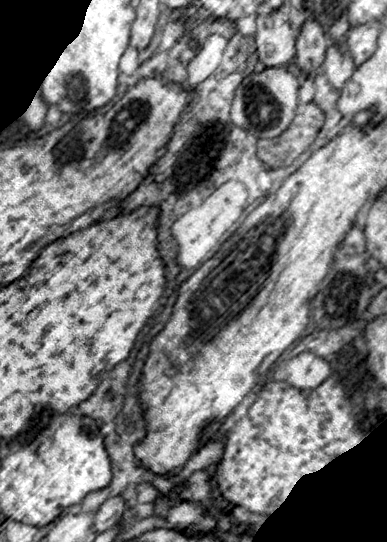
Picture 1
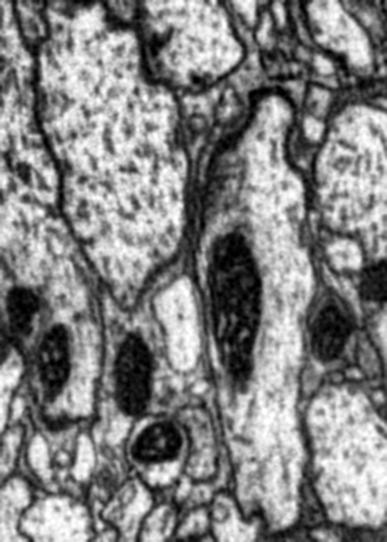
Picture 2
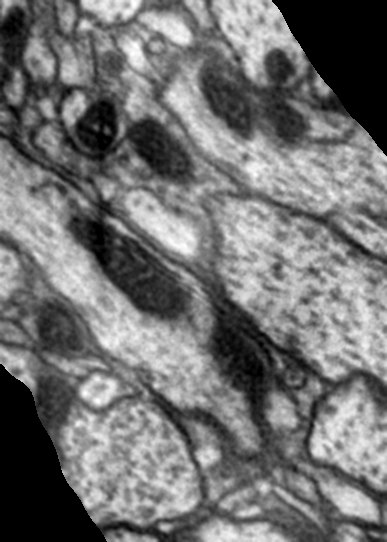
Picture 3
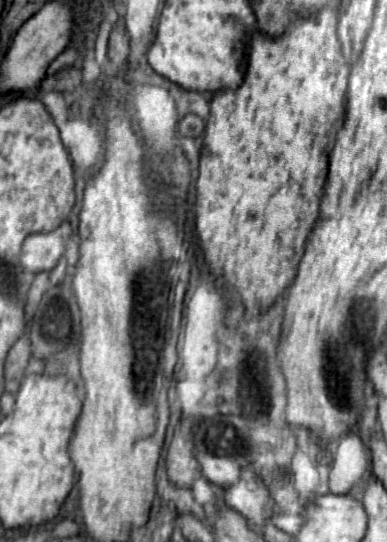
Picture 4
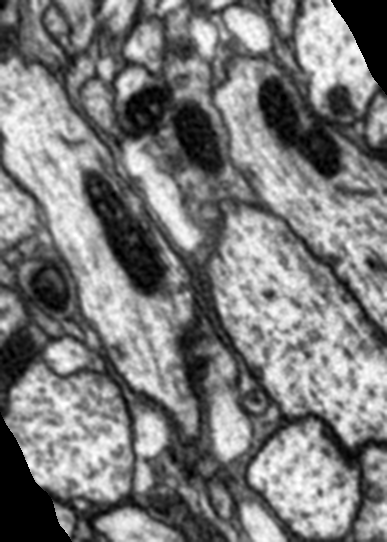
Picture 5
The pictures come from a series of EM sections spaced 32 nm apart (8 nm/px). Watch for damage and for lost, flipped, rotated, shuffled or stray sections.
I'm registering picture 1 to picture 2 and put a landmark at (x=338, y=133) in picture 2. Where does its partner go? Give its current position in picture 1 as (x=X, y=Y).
(x=231, y=467)

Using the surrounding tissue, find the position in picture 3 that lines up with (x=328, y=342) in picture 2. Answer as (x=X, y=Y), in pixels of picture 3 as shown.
(x=48, y=315)

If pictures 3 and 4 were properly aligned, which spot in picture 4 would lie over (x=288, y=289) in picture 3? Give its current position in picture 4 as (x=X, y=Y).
(x=247, y=192)

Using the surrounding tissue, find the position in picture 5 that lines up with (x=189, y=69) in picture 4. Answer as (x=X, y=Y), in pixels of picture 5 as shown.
(x=279, y=454)

